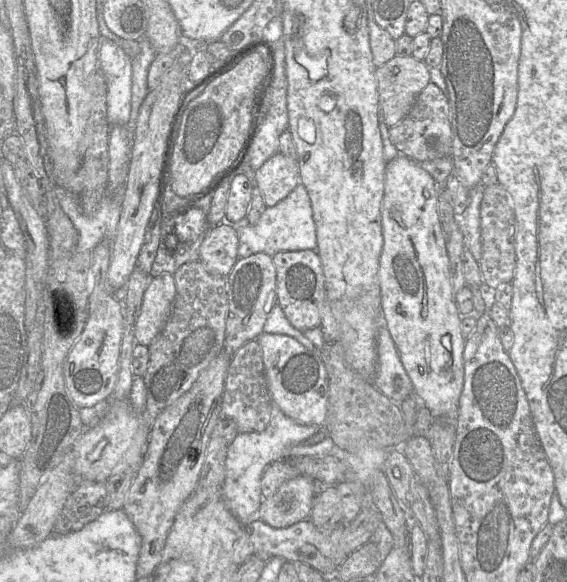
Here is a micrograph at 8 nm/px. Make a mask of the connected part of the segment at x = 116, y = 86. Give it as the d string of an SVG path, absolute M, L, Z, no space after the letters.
M102 38L99 67L108 85L108 121L111 125L127 125L131 113L132 58L121 47L120 40Z

